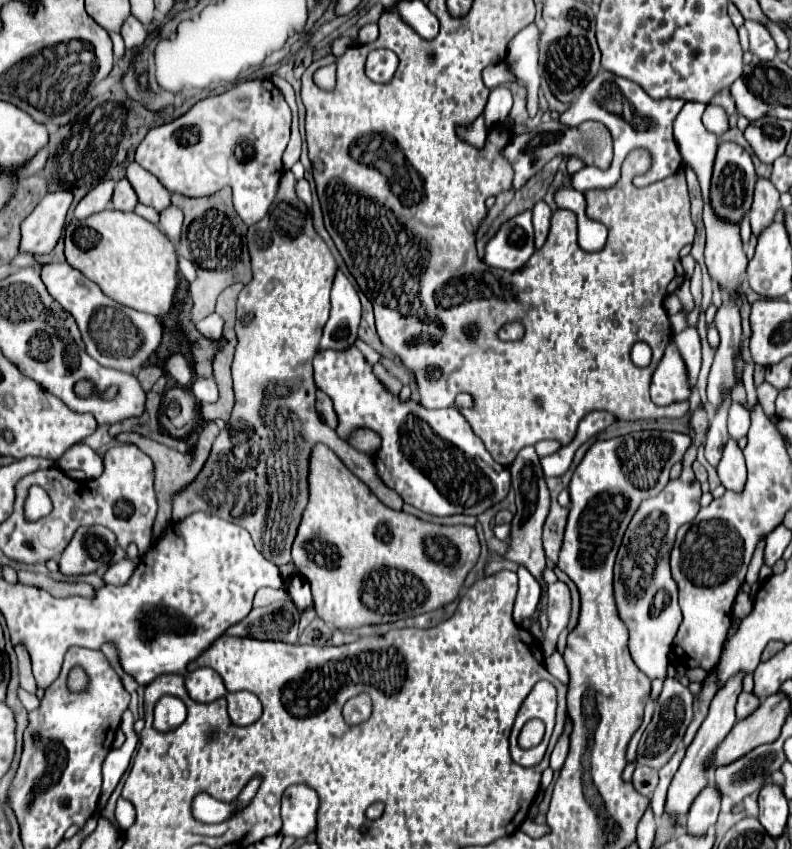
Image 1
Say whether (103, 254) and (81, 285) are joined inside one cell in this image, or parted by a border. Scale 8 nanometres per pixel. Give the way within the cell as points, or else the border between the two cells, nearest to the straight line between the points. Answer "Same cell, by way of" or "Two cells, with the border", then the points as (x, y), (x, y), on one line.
Two cells, with the border (67, 262), (73, 268), (83, 272), (89, 280), (98, 284), (109, 298), (132, 308)

